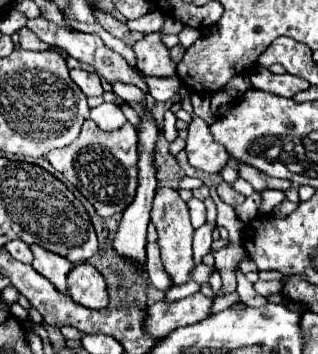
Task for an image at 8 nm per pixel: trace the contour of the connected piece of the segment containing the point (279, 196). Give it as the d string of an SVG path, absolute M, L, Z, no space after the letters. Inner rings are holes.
M266 190L266 192L262 192L262 206L258 208L260 212L264 212L264 214L268 214L270 210L272 210L272 206L276 206L276 204L280 204L284 200L284 192L276 192L276 190Z

